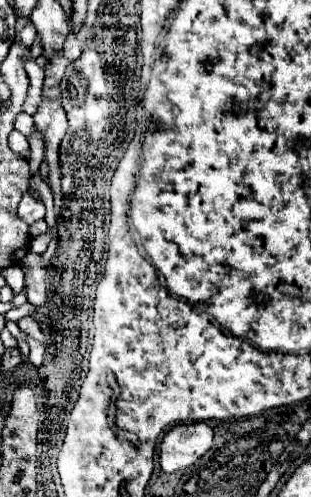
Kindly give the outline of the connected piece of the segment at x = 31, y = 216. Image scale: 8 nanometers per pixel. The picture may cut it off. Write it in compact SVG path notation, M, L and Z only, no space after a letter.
M26 191L24 197L22 197L22 201L20 201L20 205L18 205L18 213L24 217L24 221L28 225L32 225L34 221L44 219L46 207L44 207L44 203L40 199L36 199L32 193Z

